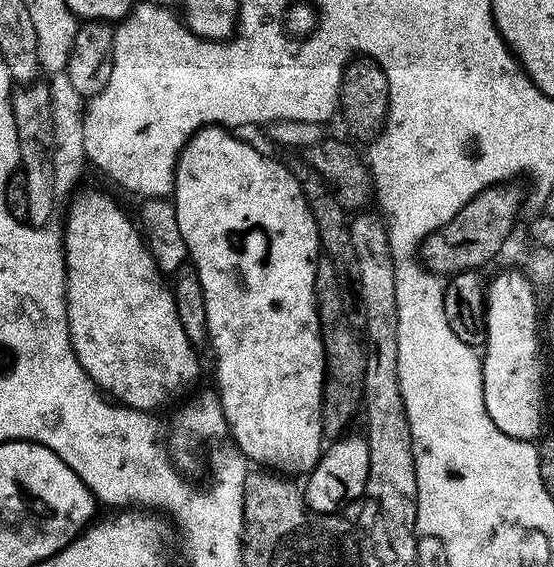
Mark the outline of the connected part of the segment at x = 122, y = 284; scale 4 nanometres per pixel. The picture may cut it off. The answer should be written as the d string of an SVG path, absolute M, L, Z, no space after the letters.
M101 191L79 195L68 204L69 216L63 230L65 304L75 357L106 396L136 411L156 412L156 407L165 407L172 399L180 400L184 391L194 390L193 382L201 375L198 348L183 331L172 290L161 280L162 272L157 270L138 224L133 224L128 213Z

